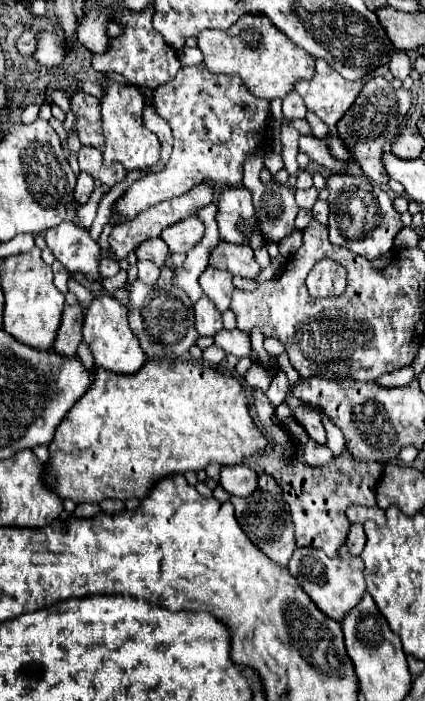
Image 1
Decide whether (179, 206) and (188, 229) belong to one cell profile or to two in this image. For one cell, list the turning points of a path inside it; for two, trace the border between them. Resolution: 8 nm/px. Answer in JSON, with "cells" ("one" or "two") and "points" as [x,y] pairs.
{"cells":"two","points":[[160,236],[166,227],[170,227],[174,223],[179,223],[188,217],[198,214]]}

